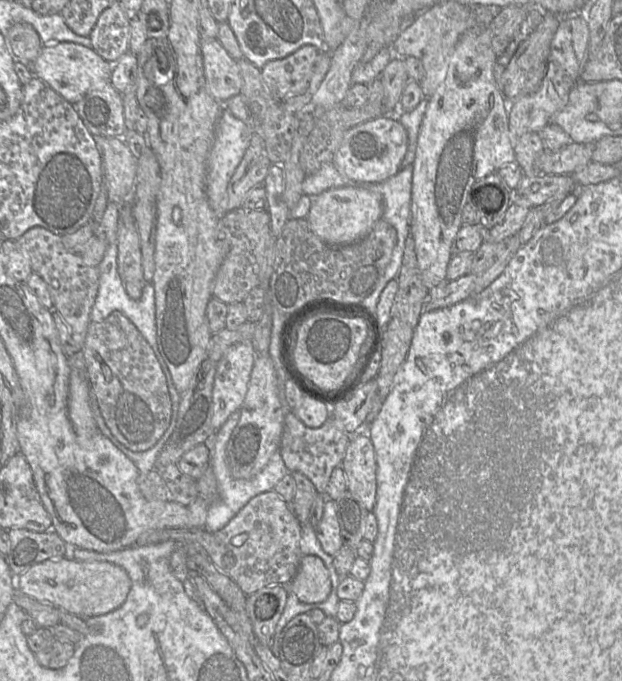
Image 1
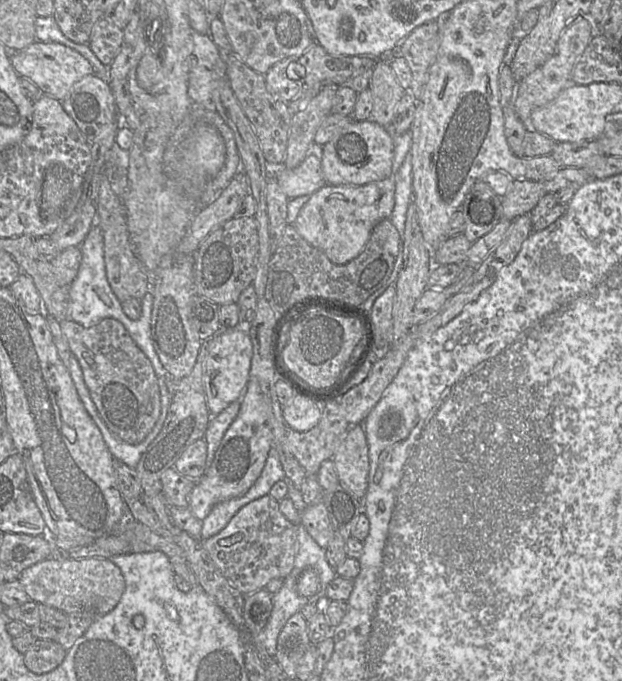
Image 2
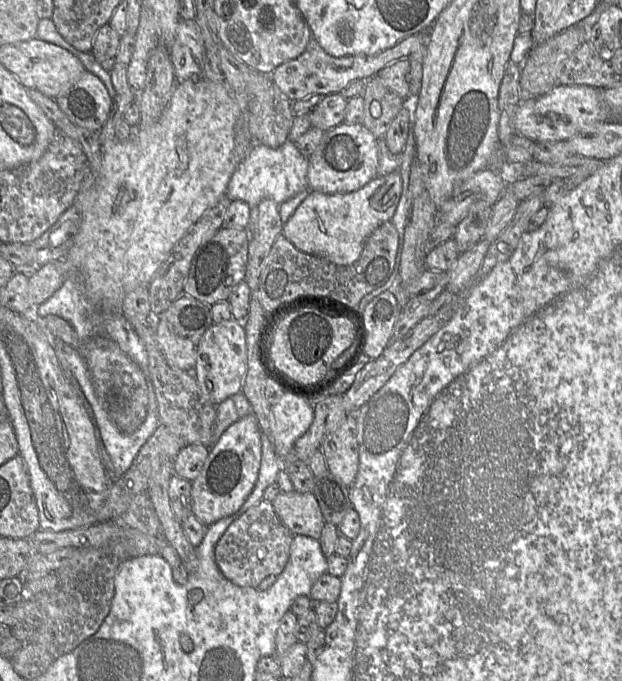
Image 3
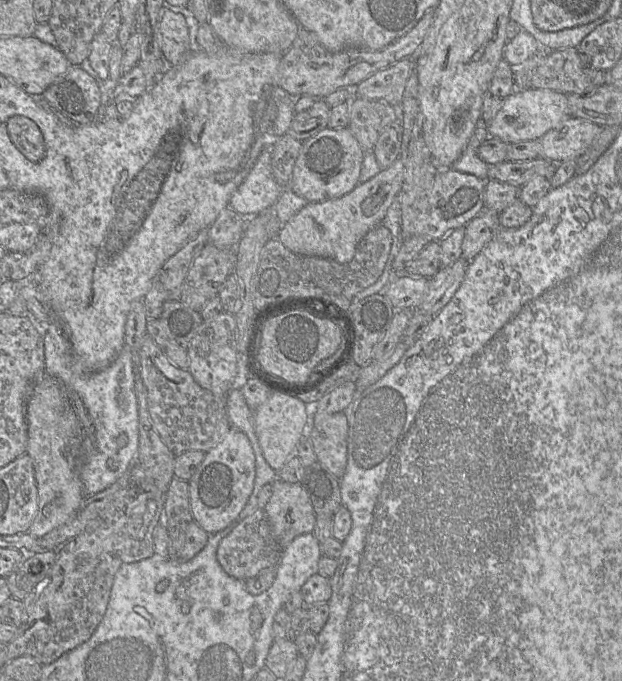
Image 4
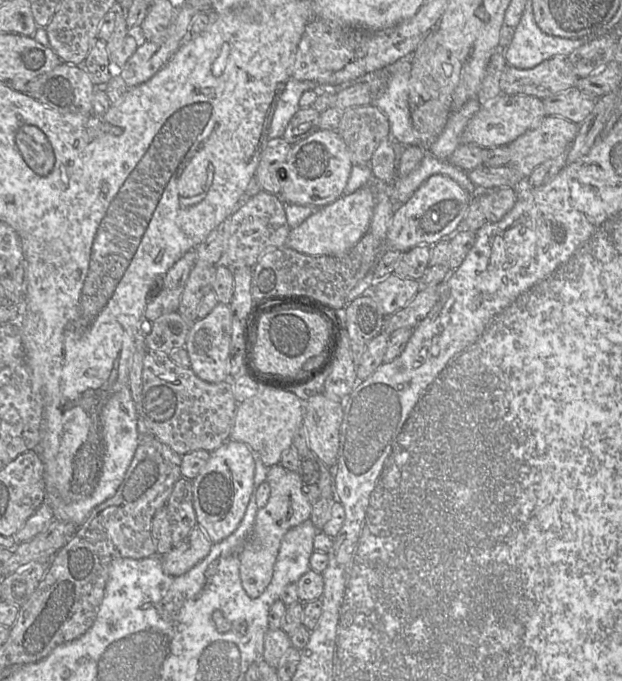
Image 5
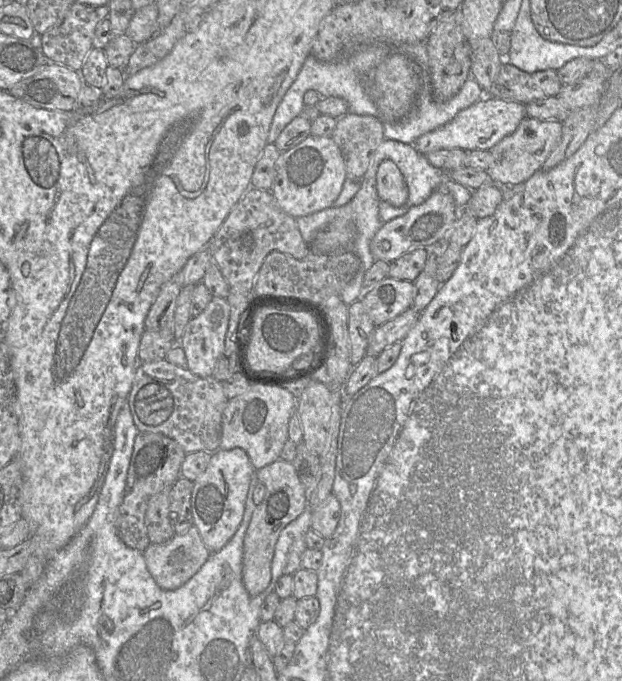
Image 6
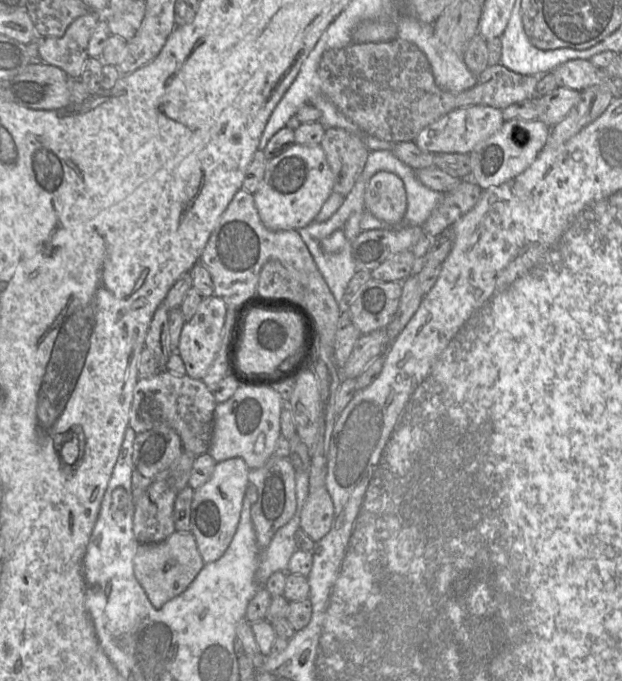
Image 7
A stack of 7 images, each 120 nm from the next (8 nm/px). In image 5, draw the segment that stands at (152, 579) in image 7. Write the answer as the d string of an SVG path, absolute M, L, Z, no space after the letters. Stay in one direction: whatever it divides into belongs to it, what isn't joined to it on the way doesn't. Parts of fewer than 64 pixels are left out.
M196 524L179 545L160 556L164 573L173 577L185 574L208 555L212 544Z

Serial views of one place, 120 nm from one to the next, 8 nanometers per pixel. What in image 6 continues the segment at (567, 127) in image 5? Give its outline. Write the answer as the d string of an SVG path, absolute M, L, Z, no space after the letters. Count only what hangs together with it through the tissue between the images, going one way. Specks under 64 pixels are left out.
M525 117L517 129L491 148L491 164L487 172L492 182L499 185L517 185L528 180L541 169L548 155L562 135L562 122Z

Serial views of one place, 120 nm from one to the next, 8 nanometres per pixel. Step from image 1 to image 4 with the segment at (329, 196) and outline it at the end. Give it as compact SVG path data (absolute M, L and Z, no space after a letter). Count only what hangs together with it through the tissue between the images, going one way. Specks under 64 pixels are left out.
M398 159L376 176L359 183L348 194L331 200L309 202L280 230L278 239L293 253L303 256L330 258L338 263L349 263L358 243L374 227L381 225L393 200L401 192L404 164Z

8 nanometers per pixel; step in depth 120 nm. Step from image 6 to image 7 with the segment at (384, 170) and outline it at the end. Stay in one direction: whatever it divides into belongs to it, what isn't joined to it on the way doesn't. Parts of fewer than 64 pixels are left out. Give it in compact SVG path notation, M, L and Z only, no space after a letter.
M379 171L365 190L365 211L390 225L403 221L407 210L407 194L402 179L395 173Z

